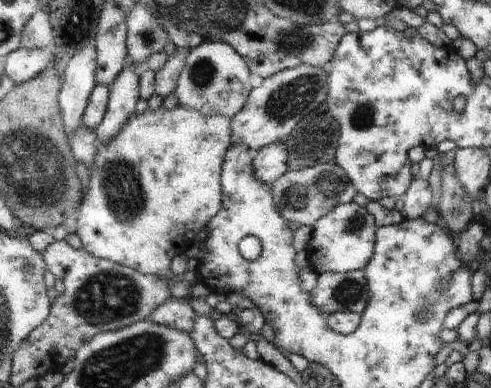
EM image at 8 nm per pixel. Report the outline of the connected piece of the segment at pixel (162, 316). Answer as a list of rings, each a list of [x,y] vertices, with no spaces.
[[[174,297],[150,316],[150,319],[155,323],[189,333],[196,326],[196,322],[194,322],[196,318],[198,318],[198,313],[192,309],[189,301],[177,300]]]

